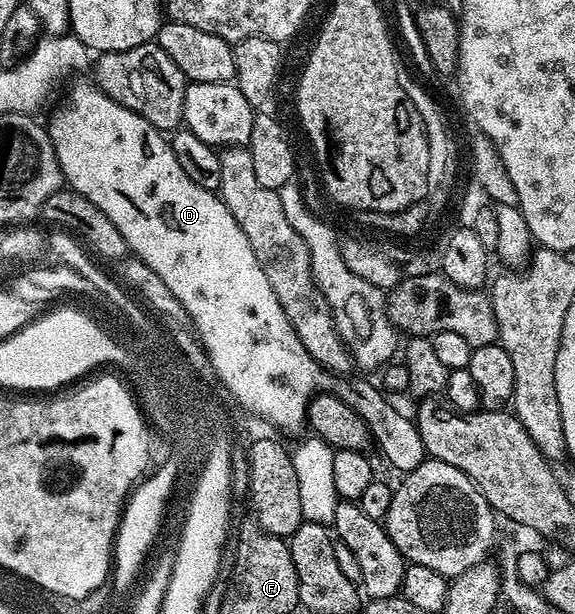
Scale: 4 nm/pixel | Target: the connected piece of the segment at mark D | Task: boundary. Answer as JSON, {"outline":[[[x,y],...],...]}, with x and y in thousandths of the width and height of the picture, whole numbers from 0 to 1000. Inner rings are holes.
{"outline":[[[151,132],[123,142],[115,173],[83,199],[83,215],[120,306],[167,331],[167,337],[202,363],[221,397],[240,409],[238,417],[247,427],[292,461],[318,505],[325,511],[330,508],[329,521],[344,528],[343,541],[355,541],[363,552],[374,593],[381,593],[397,617],[419,635],[412,647],[443,660],[447,673],[459,676],[464,694],[477,697],[478,692],[497,705],[518,705],[534,697],[541,650],[555,640],[581,642],[628,676],[645,713],[685,762],[701,770],[722,765],[744,741],[725,687],[682,660],[652,622],[586,611],[543,581],[529,559],[522,559],[494,500],[487,500],[487,487],[480,487],[480,474],[473,461],[466,461],[466,448],[445,409],[438,409],[431,383],[424,383],[417,363],[410,363],[384,319],[348,305],[348,298],[325,285],[323,274],[303,251],[301,235],[282,225],[287,223],[283,212],[231,184],[223,173],[197,164],[183,145]]]}

